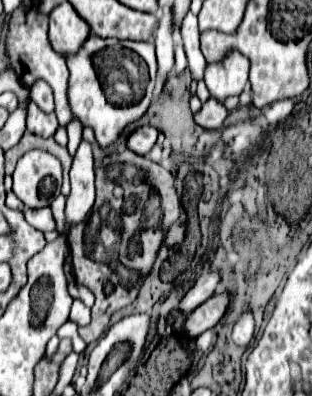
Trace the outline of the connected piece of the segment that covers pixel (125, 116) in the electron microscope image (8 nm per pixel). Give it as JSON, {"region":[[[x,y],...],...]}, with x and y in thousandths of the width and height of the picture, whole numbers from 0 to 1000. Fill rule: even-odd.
{"region":[[[288,88],[282,104],[269,109],[269,119],[256,124],[250,139],[224,139],[212,144],[212,159],[218,159],[218,174],[224,174],[224,220],[218,220],[218,255],[224,255],[224,270],[231,270],[231,285],[263,306],[263,316],[276,321],[295,321],[301,326],[301,341],[308,341],[308,356],[327,376],[365,366],[378,356],[378,346],[397,336],[404,321],[417,321],[423,311],[436,311],[474,275],[481,265],[481,250],[487,250],[487,230],[494,230],[494,205],[500,205],[500,139],[487,129],[487,109],[442,109],[442,104],[365,104],[365,98],[327,98],[327,93],[308,93],[308,88]],[[353,114],[391,114],[404,124],[417,124],[423,134],[436,134],[474,169],[474,194],[449,199],[449,210],[462,205],[468,215],[449,220],[462,225],[455,230],[455,245],[417,245],[410,265],[359,265],[340,240],[333,240],[333,225],[327,225],[327,210],[314,199],[314,184],[301,174],[301,159],[295,159],[295,144],[333,124],[333,119],[353,119]]]}

